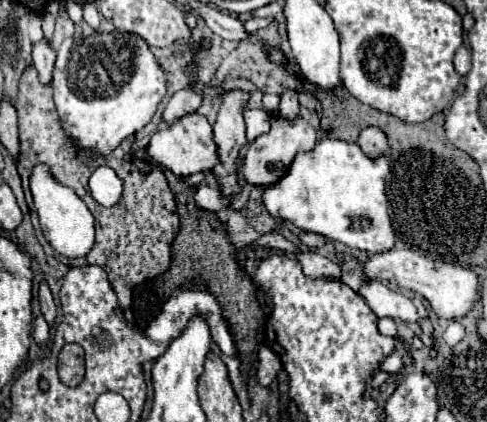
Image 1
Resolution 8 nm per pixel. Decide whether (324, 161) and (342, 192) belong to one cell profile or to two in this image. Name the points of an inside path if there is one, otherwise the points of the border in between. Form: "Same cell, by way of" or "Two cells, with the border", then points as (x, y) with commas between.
Same cell, by way of (333, 191)

